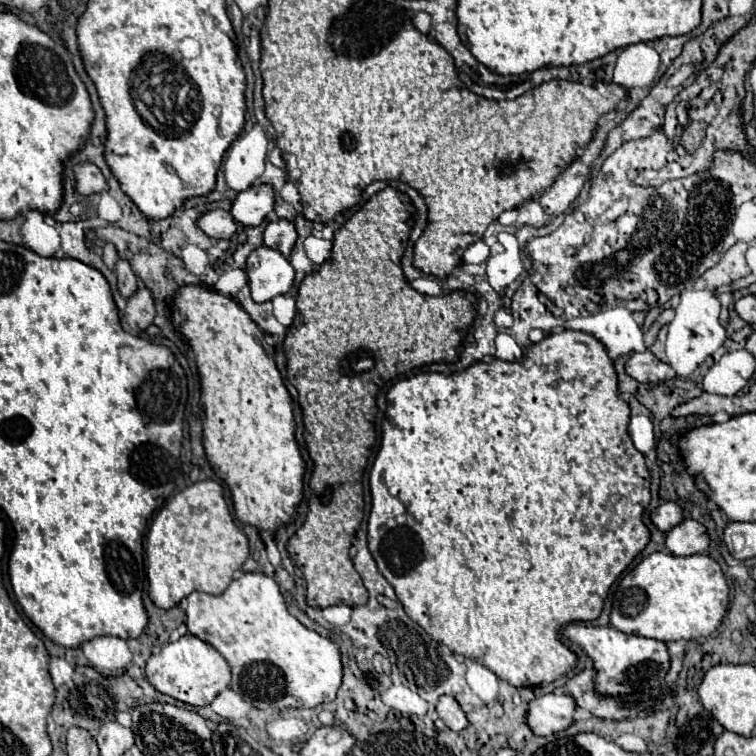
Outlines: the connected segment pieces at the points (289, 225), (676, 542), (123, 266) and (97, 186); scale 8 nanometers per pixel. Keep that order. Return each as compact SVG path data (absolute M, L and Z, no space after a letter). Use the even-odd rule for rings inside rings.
M288 219L270 221L264 231L264 245L282 251L282 255L286 257L290 257L296 245L296 239L298 239L298 233L296 233L294 221L288 221Z
M684 519L678 527L668 531L666 547L672 555L696 555L706 553L710 545L710 537L706 527L696 519Z
M118 259L114 265L114 273L118 277L118 291L122 297L130 297L136 287L138 287L138 279L130 267L130 263L126 259Z
M78 163L74 169L76 181L78 181L78 193L90 195L90 193L102 193L108 189L108 183L102 175L102 171L94 163Z

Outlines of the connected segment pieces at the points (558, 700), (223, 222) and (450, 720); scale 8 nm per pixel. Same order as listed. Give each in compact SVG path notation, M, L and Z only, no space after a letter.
M548 693L528 705L526 723L536 735L552 735L568 729L574 723L574 713L578 705L566 693Z
M214 209L214 211L204 213L200 217L198 225L212 239L230 239L238 231L238 223L234 221L234 217L222 209Z
M440 695L438 705L436 705L436 713L452 731L462 731L468 725L468 719L466 719L462 707L450 695Z

